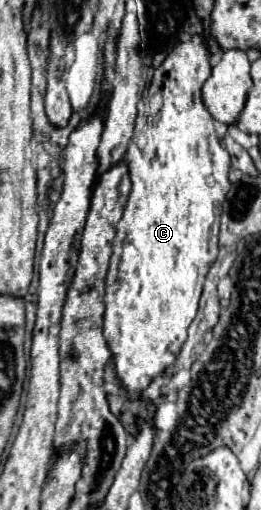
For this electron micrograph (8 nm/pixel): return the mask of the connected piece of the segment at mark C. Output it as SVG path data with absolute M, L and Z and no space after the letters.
M203 21L189 27L189 39L171 49L165 61L155 69L149 97L161 93L161 109L149 115L139 107L135 133L125 153L133 191L129 195L123 217L113 239L113 255L105 277L105 315L103 335L115 357L117 377L129 395L139 395L153 377L173 365L181 345L187 339L187 327L197 313L197 303L203 291L205 275L219 251L219 217L221 205L231 189L229 169L231 157L215 133L215 121L203 105L201 87L211 77L209 47L203 35Z

